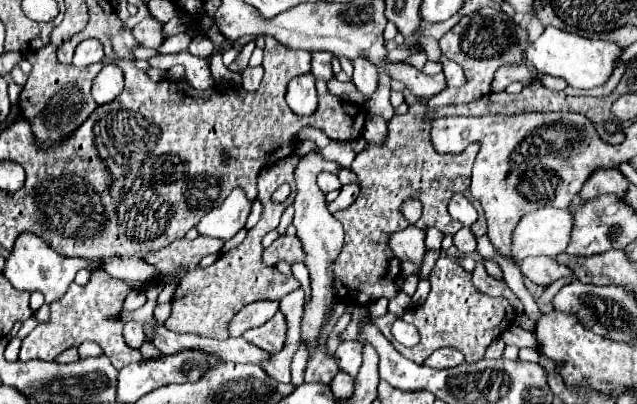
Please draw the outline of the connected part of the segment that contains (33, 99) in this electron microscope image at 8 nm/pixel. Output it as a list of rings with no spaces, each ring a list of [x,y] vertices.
[[[54,44],[30,52],[26,60],[32,64],[32,72],[28,76],[26,86],[20,92],[20,114],[30,124],[34,140],[40,142],[44,148],[48,148],[50,144],[58,144],[66,140],[98,108],[98,104],[90,94],[90,88],[92,88],[92,80],[102,70],[102,64],[88,66],[88,68],[64,66],[56,58]]]

